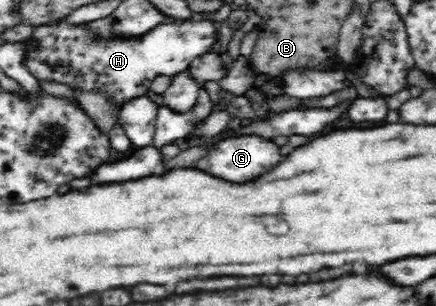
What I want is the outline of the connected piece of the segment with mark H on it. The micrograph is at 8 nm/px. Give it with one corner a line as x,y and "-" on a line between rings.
191,17
189,19
177,20
176,22
165,22
157,25
141,37
135,39
105,39
105,41
89,41
94,39
89,35
90,31
84,29
84,25
71,25
59,20
55,25
37,25
33,29
27,44
27,55
25,63
29,70
39,81
55,81
68,85
73,89
77,88
101,88
105,90
111,98
117,100
117,104
122,105
128,99
143,96
149,89
151,82
159,75
175,76
185,72
190,63
205,53
213,52
213,45
219,39
220,24
209,17

